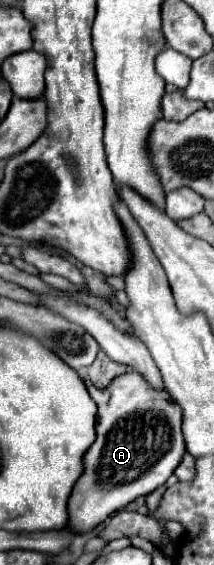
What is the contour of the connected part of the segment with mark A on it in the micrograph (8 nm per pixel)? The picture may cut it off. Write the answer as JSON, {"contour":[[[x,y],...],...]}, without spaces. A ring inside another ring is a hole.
{"contour":[[[126,372],[118,378],[114,378],[112,384],[104,390],[94,388],[88,380],[86,380],[86,386],[88,386],[92,400],[98,406],[96,442],[84,454],[84,460],[82,460],[84,472],[76,480],[72,494],[70,494],[70,500],[68,500],[66,530],[74,532],[74,534],[84,534],[84,532],[94,530],[108,516],[122,510],[132,500],[136,500],[140,496],[148,496],[150,492],[154,492],[160,484],[164,484],[168,480],[168,476],[180,464],[182,454],[186,452],[184,438],[180,432],[182,412],[180,412],[178,404],[166,392],[158,392],[158,390],[148,388],[146,380],[142,380],[142,376],[138,376],[138,372]]]}

